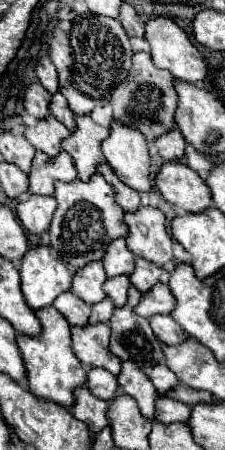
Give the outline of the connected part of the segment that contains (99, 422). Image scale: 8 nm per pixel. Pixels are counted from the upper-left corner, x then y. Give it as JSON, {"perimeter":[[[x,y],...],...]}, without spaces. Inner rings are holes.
{"perimeter":[[[81,387],[75,391],[75,405],[71,407],[71,413],[79,421],[83,421],[91,429],[91,433],[99,433],[101,429],[109,427],[107,409],[109,409],[109,403],[91,395],[87,387]]]}

